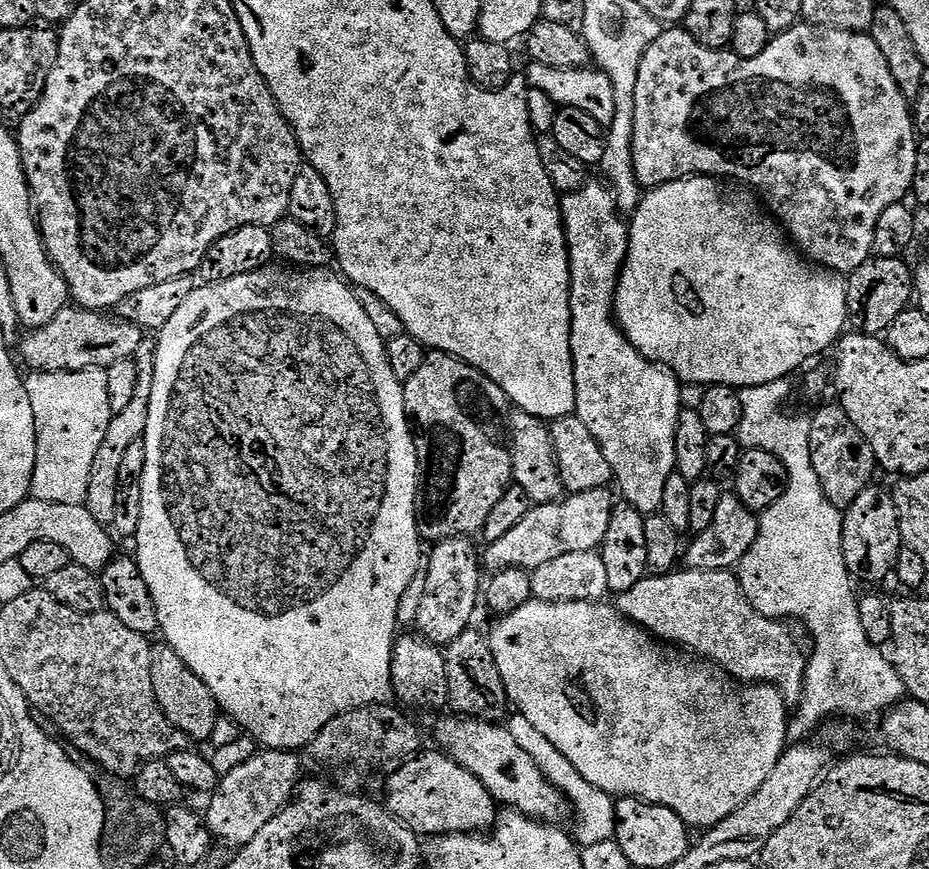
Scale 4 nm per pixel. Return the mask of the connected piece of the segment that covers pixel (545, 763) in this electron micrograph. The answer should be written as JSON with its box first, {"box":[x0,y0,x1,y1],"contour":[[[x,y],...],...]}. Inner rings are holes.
{"box":[506,714,616,846],"contour":[[[519,714],[513,715],[507,721],[506,727],[508,733],[514,738],[514,742],[518,742],[518,746],[522,746],[522,750],[526,750],[530,758],[534,758],[534,762],[543,770],[544,777],[564,793],[574,813],[574,820],[576,816],[574,839],[577,845],[594,846],[594,842],[613,839],[616,834],[616,800],[602,790],[598,790],[598,786],[586,782],[586,778],[582,778],[578,770],[574,770],[570,758],[566,758],[566,754],[562,754],[562,750],[558,750],[558,746],[554,746],[554,742],[546,738],[546,734],[536,729],[534,722],[530,722],[530,718]]]}

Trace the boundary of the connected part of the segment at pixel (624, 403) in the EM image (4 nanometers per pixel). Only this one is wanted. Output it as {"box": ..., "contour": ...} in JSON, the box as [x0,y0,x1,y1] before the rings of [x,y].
{"box":[560,182,682,514],"contour":[[[599,182],[584,183],[576,192],[567,193],[560,201],[560,213],[564,219],[564,233],[568,239],[568,257],[570,258],[570,312],[572,314],[572,325],[570,326],[570,350],[572,351],[572,361],[574,362],[574,386],[576,387],[576,411],[575,416],[582,422],[586,422],[586,430],[594,434],[598,446],[604,449],[606,462],[610,462],[610,470],[614,477],[615,487],[620,487],[623,499],[638,511],[645,514],[656,514],[661,511],[663,506],[663,494],[666,489],[667,479],[676,471],[676,455],[674,454],[674,438],[678,430],[678,418],[682,411],[680,404],[681,381],[677,380],[676,375],[670,368],[665,368],[663,364],[655,364],[654,361],[645,358],[640,351],[624,337],[624,332],[619,324],[616,323],[614,311],[614,301],[616,299],[616,287],[620,281],[620,272],[624,268],[624,263],[628,257],[628,229],[629,221],[621,215],[616,205],[616,200],[612,196],[612,189],[607,183]]]}

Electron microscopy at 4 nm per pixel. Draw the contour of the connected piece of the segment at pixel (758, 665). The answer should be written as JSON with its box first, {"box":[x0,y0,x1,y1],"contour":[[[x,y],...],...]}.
{"box":[618,570,808,702],"contour":[[[673,570],[668,575],[649,575],[642,582],[638,582],[638,586],[634,586],[634,590],[626,590],[619,593],[618,607],[620,613],[625,618],[633,620],[635,624],[651,632],[656,637],[657,641],[667,642],[672,646],[679,646],[681,649],[687,650],[697,657],[710,660],[712,663],[717,664],[719,668],[724,668],[732,679],[739,680],[746,684],[770,684],[784,695],[784,699],[789,702],[799,701],[804,690],[804,675],[806,674],[806,666],[808,665],[808,657],[806,655],[806,648],[800,645],[800,640],[791,632],[789,625],[783,620],[771,620],[762,614],[758,614],[758,610],[754,610],[754,606],[750,606],[750,602],[746,598],[746,594],[742,590],[739,579],[731,571],[726,572],[697,572],[695,570]]]}

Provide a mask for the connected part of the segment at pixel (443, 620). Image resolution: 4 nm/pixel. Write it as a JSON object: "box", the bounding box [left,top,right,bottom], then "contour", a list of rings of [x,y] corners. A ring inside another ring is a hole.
{"box":[415,538,482,646],"contour":[[[468,538],[442,540],[435,545],[432,557],[427,557],[426,591],[422,594],[422,607],[418,609],[415,631],[425,640],[437,646],[447,646],[458,638],[458,634],[473,627],[472,615],[476,612],[476,603],[482,600],[482,556]]]}

